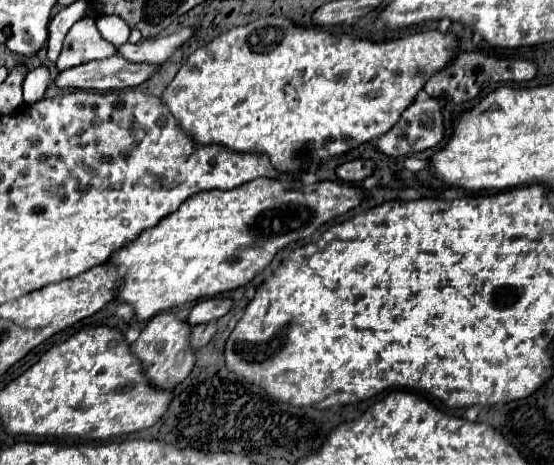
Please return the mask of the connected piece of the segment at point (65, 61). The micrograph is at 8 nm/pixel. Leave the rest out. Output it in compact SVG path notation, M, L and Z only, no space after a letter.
M85 16L79 22L75 22L73 28L69 30L61 56L57 60L57 68L65 70L91 60L103 60L113 54L115 54L115 46L103 40L95 28L95 20Z

